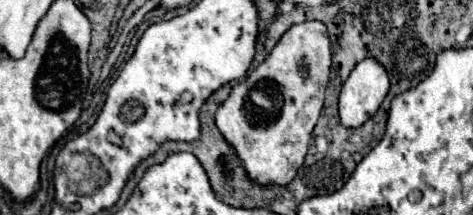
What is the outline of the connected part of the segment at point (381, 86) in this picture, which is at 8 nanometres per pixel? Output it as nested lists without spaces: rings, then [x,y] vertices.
[[[374,57],[362,59],[340,93],[340,121],[344,127],[360,127],[376,115],[386,93],[390,89],[390,77],[382,63]]]

